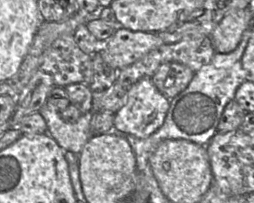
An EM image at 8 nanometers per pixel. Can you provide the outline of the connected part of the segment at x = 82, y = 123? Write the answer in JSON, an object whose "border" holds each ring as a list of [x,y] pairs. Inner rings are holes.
{"border":[[[47,102],[40,108],[39,113],[46,121],[47,133],[49,132],[65,152],[79,155],[86,142],[93,136],[90,129],[93,116],[91,111],[82,114],[74,123],[65,122],[60,112]]]}

